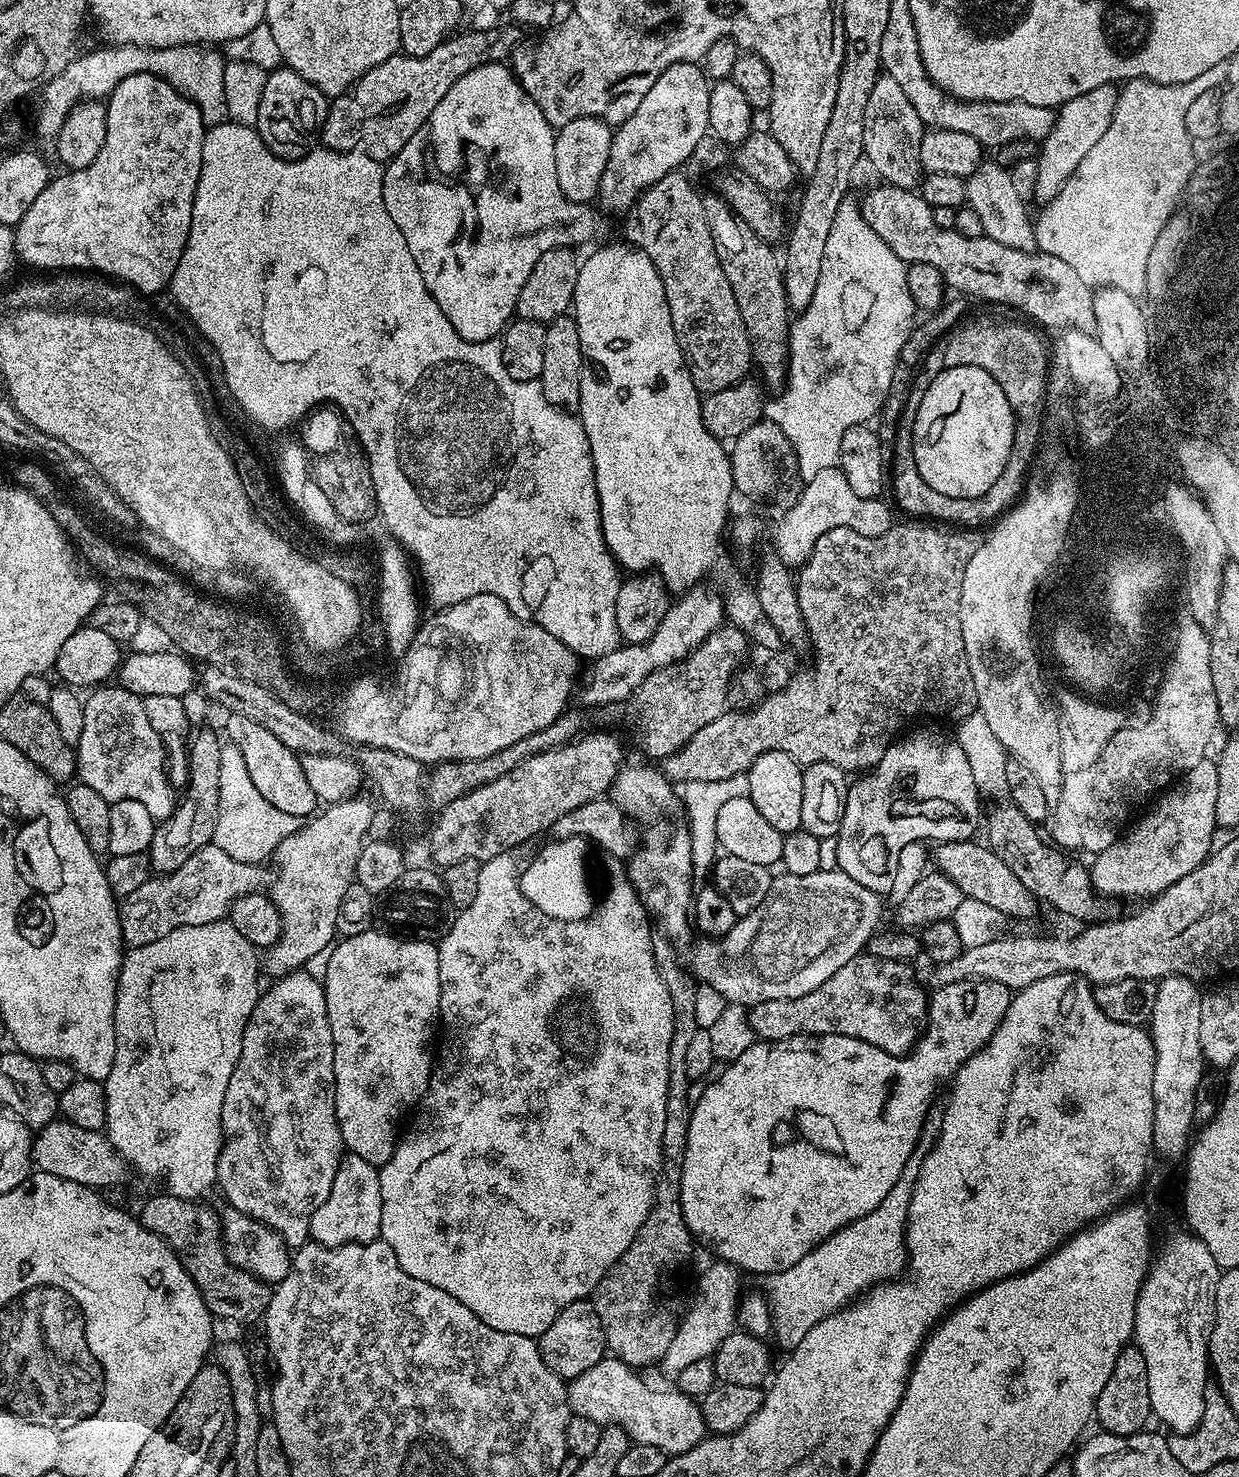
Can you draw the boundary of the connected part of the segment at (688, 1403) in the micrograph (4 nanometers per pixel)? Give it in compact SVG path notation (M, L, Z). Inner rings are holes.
M605 1358L586 1374L567 1381L568 1406L571 1415L590 1418L601 1426L623 1429L629 1441L642 1446L658 1446L664 1455L681 1456L706 1439L706 1429L699 1403L682 1391L659 1392L643 1380L637 1369L615 1358Z

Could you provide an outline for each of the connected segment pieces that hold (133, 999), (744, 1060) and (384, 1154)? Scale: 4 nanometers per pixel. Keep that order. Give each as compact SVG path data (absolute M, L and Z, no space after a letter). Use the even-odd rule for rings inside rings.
M227 920L206 922L202 926L182 926L170 930L158 942L150 942L150 946L138 946L131 949L123 957L120 965L120 976L116 979L116 1005L114 1006L114 1030L116 1031L116 1049L114 1050L114 1066L110 1066L108 1077L102 1082L106 1094L106 1135L120 1155L133 1169L136 1168L144 1176L164 1183L163 1191L170 1196L183 1200L196 1200L208 1187L216 1184L216 1166L220 1157L222 1137L220 1134L220 1115L222 1102L226 1098L226 1086L230 1082L230 1074L234 1074L234 1066L238 1062L238 1054L242 1050L242 1034L246 1030L246 1022L260 1001L262 985L260 985L260 960L258 950Z
M963 980L962 982L954 982L953 984L941 984L931 993L930 1003L928 1005L928 1019L924 1026L924 1031L919 1040L916 1041L916 1047L913 1051L903 1056L892 1056L886 1050L882 1050L878 1046L874 1046L870 1042L862 1042L858 1038L850 1038L849 1036L792 1036L788 1040L773 1040L771 1042L755 1042L750 1045L741 1057L733 1060L724 1069L725 1072L701 1094L700 1097L695 1097L692 1104L692 1117L688 1123L688 1137L686 1138L686 1146L684 1147L684 1161L678 1173L680 1177L680 1205L682 1206L682 1214L689 1232L697 1241L700 1240L713 1252L713 1257L719 1258L721 1261L727 1262L735 1266L741 1273L744 1272L764 1272L763 1274L771 1274L781 1272L790 1266L794 1266L794 1262L802 1262L802 1258L806 1254L810 1254L820 1245L826 1238L830 1238L838 1230L842 1230L850 1222L854 1222L858 1218L862 1218L866 1214L870 1214L870 1210L874 1210L878 1206L878 1202L882 1202L882 1198L886 1198L886 1194L890 1194L890 1190L898 1182L898 1178L905 1175L908 1164L908 1159L912 1156L912 1151L916 1148L916 1143L920 1140L920 1131L924 1128L924 1119L928 1116L928 1107L932 1104L932 1095L936 1092L936 1087L939 1084L947 1085L952 1077L970 1057L987 1044L989 1038L994 1034L994 1030L1002 1022L1002 1018L1006 1014L1006 1010L1010 1006L1013 998L1013 993L1006 986L1002 986L998 982L990 982L989 980Z
M376 931L343 937L327 953L328 965L324 968L322 983L328 1025L334 1038L336 1117L340 1136L347 1151L358 1154L358 1158L366 1158L366 1162L382 1166L396 1149L396 1119L403 1112L411 1113L419 1105L428 1088L428 1079L432 1077L432 1020L434 1024L440 1015L440 949L433 941L423 938L399 940L388 932Z

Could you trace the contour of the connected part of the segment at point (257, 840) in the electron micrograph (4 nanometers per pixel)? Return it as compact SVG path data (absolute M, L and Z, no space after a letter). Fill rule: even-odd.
M231 742L225 743L222 747L222 778L220 779L220 805L218 806L218 822L212 835L212 843L217 844L230 858L238 858L247 864L260 864L264 859L275 853L276 847L281 844L292 832L297 832L302 827L302 820L299 816L285 814L278 810L278 806L270 806L262 794L258 794L258 786L250 782L250 770L246 770L246 761L242 758L242 750Z

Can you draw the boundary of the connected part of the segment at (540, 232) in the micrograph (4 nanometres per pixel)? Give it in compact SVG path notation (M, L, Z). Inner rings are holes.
M489 62L470 70L460 77L446 96L438 102L433 112L416 134L402 148L401 152L389 160L384 169L382 182L382 198L386 202L386 210L394 218L394 226L402 230L402 238L410 246L410 254L414 254L414 262L418 266L418 274L422 274L426 290L440 304L442 314L456 328L456 332L464 340L482 342L495 340L498 330L508 327L516 310L516 296L520 295L522 286L527 282L534 264L549 248L572 248L568 234L572 234L572 202L563 199L558 186L558 174L554 166L554 128L551 128L549 117L531 100L530 94L520 85L511 67L504 62Z

